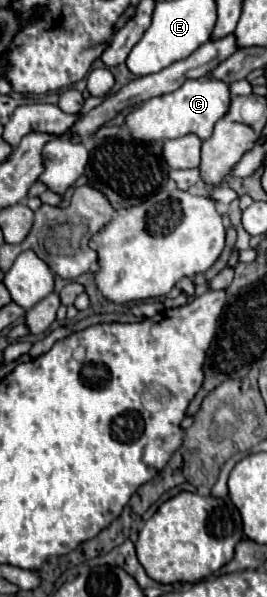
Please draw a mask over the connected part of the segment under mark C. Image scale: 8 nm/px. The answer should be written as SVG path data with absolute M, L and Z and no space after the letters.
M212 75L200 79L186 79L186 83L180 89L138 103L126 115L124 127L138 141L166 141L188 133L194 133L204 141L212 135L216 121L228 113L230 101L232 101L230 83L214 79Z

